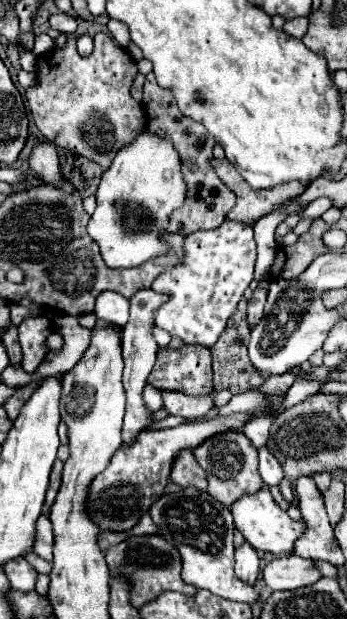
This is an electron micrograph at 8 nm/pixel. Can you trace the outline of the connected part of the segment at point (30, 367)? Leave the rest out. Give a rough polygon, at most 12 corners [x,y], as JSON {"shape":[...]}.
{"shape":[[27,317],[19,325],[22,368],[34,373],[45,357],[53,323]]}

